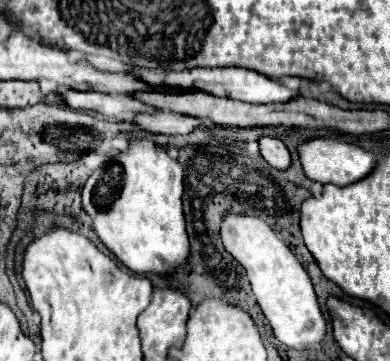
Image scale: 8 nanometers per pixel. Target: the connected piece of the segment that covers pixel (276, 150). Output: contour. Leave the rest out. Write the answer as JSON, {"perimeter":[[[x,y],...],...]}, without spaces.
{"perimeter":[[[260,137],[260,155],[276,169],[288,169],[290,165],[290,153],[286,145],[278,137]]]}

